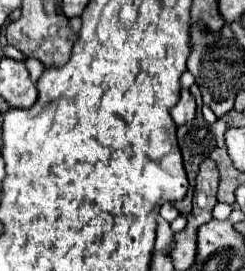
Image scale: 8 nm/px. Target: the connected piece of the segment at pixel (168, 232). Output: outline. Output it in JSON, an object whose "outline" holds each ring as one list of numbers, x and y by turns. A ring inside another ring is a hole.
{"outline":[[158,217,158,229,156,229,156,253,164,253,168,255,170,253,170,245,172,245,172,237,174,237,174,231,170,229,170,223,164,221,162,217]]}

